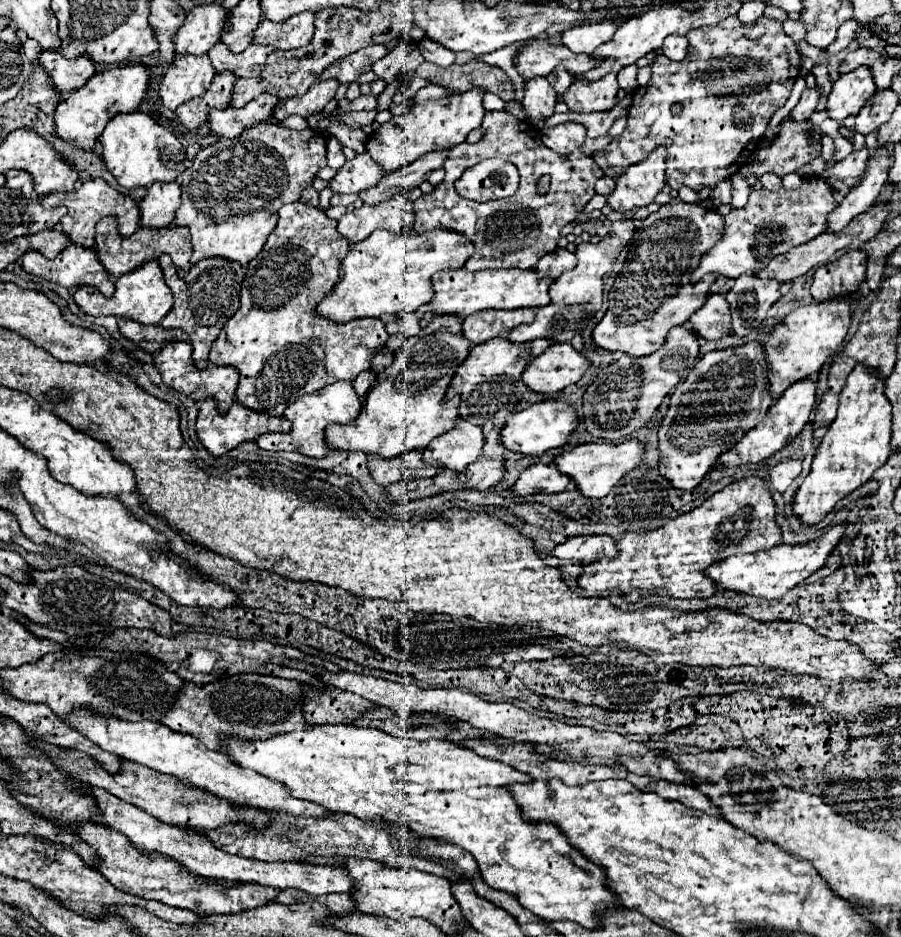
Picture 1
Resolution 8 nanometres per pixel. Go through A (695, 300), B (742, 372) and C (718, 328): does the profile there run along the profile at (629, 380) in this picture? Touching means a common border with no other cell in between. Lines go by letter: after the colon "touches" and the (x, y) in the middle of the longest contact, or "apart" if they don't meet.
A: touches (658, 348)
B: touches (686, 376)
C: touches (693, 332)

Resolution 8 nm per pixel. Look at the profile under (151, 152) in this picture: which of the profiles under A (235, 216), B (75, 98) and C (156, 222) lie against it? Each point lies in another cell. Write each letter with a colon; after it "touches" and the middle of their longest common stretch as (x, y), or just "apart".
A: touches (183, 173)
B: touches (113, 117)
C: touches (162, 183)

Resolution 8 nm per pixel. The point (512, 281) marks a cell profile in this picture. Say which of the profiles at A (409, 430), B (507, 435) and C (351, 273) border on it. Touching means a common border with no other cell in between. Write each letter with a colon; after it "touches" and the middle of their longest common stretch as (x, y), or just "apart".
A: touches (449, 316)
B: apart
C: touches (436, 272)

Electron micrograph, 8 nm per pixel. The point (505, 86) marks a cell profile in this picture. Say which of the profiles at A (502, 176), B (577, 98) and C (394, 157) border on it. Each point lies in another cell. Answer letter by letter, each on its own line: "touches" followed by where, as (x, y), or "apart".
A: apart
B: apart
C: touches (473, 89)

